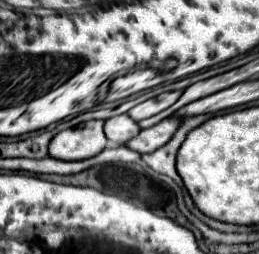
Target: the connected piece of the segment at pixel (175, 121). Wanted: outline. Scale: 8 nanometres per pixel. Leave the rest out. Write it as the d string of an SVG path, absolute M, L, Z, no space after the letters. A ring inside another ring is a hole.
M172 116L172 118L166 118L162 122L158 122L156 126L148 128L148 130L142 130L136 140L130 140L126 146L140 152L140 154L146 154L146 152L154 152L156 148L164 146L176 132L176 128L182 124L180 118Z

